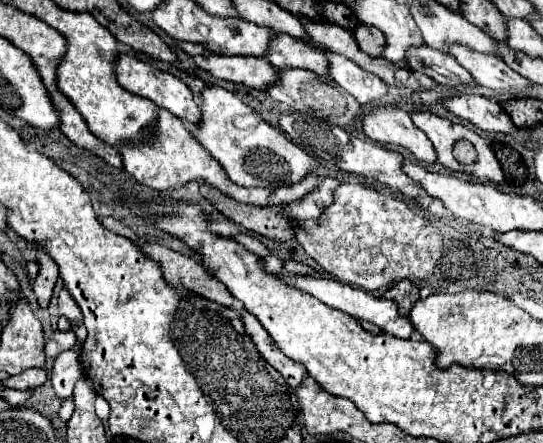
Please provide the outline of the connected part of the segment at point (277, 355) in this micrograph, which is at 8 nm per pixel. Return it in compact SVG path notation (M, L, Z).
M237 307L237 311L241 313L241 319L245 321L245 331L255 341L259 353L285 377L289 387L295 389L301 383L301 379L307 377L307 369L301 363L295 363L289 357L285 357L277 349L277 345L273 345L273 339L269 337L269 333L263 329L263 325L251 313L247 313L243 307Z

